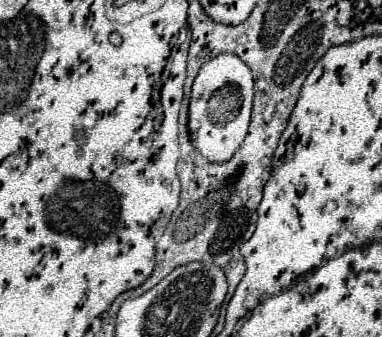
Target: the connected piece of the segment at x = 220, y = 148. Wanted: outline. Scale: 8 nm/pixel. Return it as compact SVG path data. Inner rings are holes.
M217 54L203 64L195 82L189 110L189 130L193 146L211 162L225 162L239 148L249 130L255 82L251 68L235 54Z

